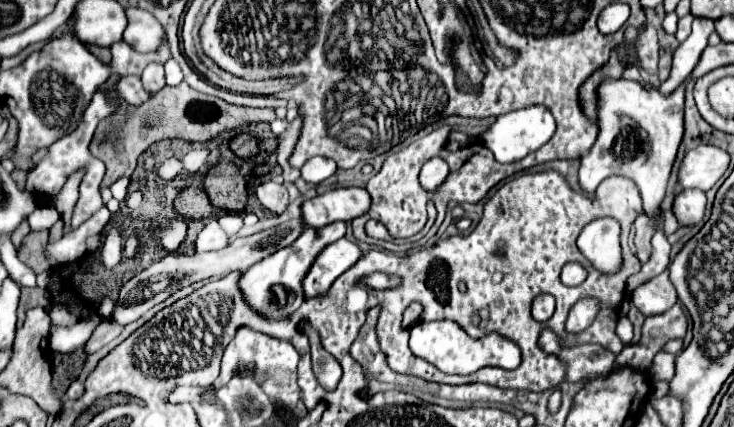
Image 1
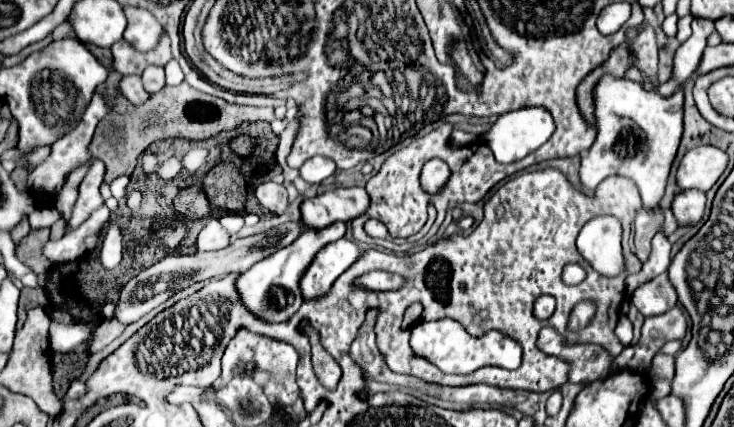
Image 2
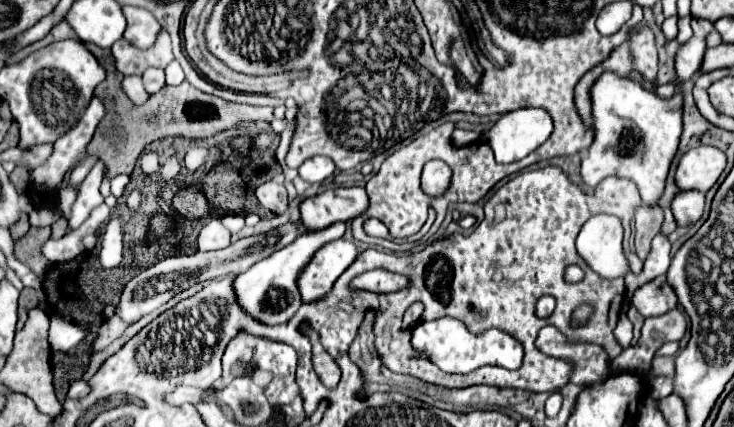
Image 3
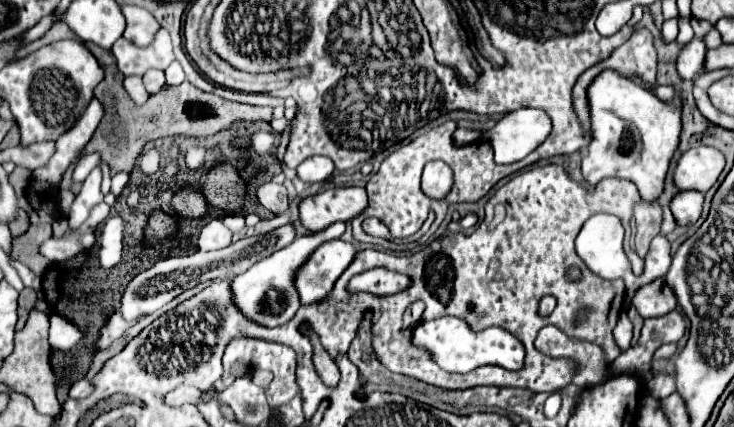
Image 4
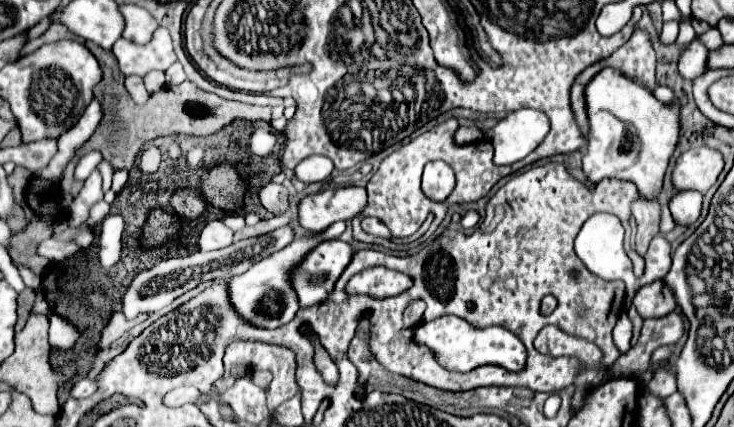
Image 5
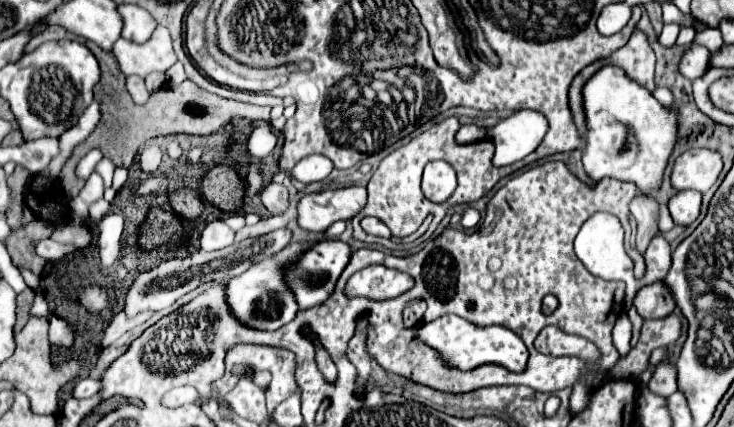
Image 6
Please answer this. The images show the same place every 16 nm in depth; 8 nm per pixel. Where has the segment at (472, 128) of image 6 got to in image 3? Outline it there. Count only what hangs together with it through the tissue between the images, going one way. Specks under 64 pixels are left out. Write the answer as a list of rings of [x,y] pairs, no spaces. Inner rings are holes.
[[[456,128],[454,134],[452,134],[452,138],[454,138],[454,144],[456,144],[456,146],[464,146],[464,144],[470,144],[470,142],[480,140],[480,134],[478,134],[478,132],[470,132],[470,130]]]

